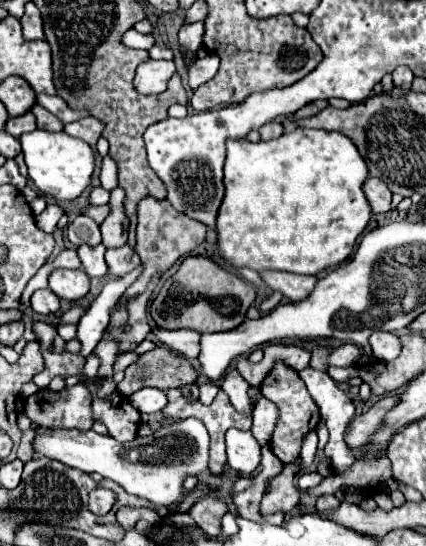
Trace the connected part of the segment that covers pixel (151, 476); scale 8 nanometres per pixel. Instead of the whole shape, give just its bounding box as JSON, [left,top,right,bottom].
[34,419,208,509]

